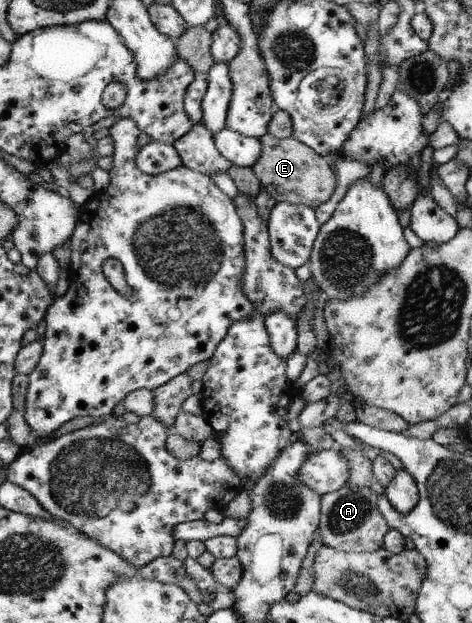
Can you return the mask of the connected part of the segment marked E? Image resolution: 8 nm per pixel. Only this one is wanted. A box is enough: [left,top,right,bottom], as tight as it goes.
[252,133,337,210]

